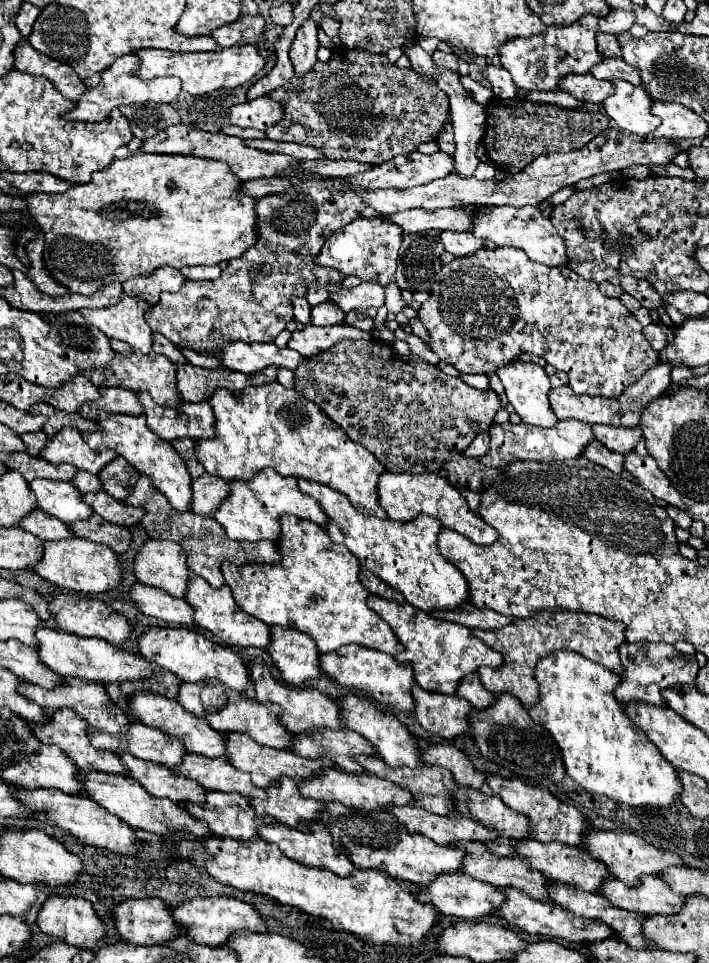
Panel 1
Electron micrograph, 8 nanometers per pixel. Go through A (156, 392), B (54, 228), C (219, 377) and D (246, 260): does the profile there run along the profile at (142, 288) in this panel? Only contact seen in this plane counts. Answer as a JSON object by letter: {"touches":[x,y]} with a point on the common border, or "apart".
{"A":"apart","B":{"touches":[152,271]},"C":"apart","D":{"touches":[168,291]}}

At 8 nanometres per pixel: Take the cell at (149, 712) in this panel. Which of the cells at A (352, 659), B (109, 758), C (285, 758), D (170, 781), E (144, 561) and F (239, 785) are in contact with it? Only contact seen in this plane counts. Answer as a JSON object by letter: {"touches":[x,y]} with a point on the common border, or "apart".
{"A":"apart","B":"apart","C":{"touches":[226,745]},"D":"apart","E":"apart","F":{"touches":[206,755]}}

